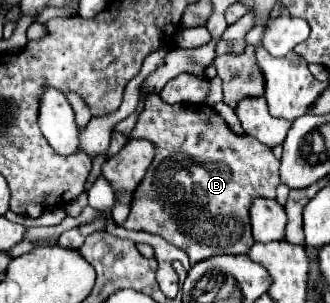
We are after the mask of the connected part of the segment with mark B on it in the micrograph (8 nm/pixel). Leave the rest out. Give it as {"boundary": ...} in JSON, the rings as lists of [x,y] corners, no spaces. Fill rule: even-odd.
{"boundary":[[[149,94],[145,104],[147,106],[139,114],[131,138],[151,140],[157,146],[157,154],[133,194],[131,212],[123,226],[127,230],[143,230],[165,238],[169,244],[187,252],[191,266],[219,254],[247,254],[255,242],[251,236],[249,206],[257,196],[275,198],[275,190],[279,186],[279,160],[273,156],[271,148],[263,146],[257,138],[235,134],[219,112],[207,104],[167,104],[159,94]]]}

